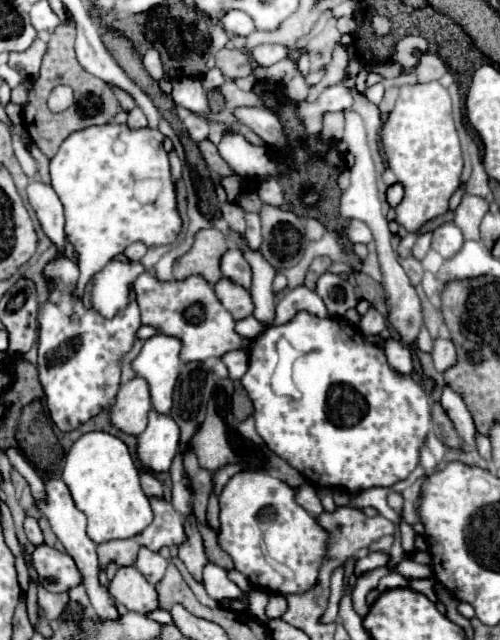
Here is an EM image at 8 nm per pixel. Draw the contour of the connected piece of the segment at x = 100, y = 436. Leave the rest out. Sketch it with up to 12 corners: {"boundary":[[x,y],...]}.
{"boundary":[[80,436],[62,470],[96,542],[152,522],[128,446]]}

